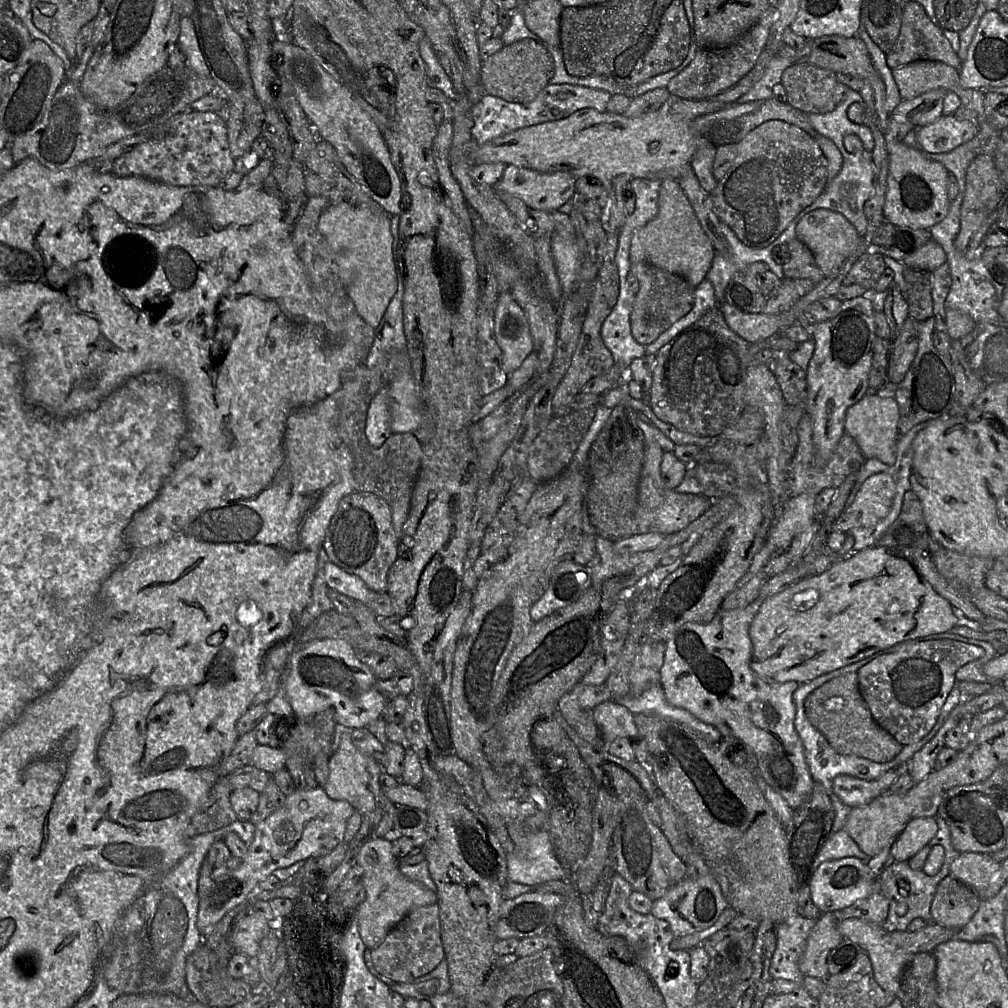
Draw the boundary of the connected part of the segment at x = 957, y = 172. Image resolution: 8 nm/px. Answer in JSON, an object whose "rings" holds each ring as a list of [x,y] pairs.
{"rings":[[[979,131],[974,138],[969,140],[950,152],[946,153],[928,153],[923,152],[928,158],[940,162],[945,166],[950,174],[956,178],[959,186],[959,193],[964,196],[966,171],[970,163],[978,155],[981,155],[981,141],[985,141],[980,137]]]}

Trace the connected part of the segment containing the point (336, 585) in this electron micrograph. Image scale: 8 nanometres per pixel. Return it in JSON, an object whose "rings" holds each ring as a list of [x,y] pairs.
{"rings":[[[328,561],[324,566],[327,586],[365,605],[372,601],[372,590],[356,575],[349,574]]]}

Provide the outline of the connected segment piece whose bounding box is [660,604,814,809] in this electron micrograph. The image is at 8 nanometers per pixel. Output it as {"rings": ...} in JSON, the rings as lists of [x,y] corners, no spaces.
{"rings":[[[751,604],[742,609],[719,609],[707,624],[684,624],[666,642],[660,684],[669,704],[687,710],[717,728],[722,738],[733,739],[750,752],[765,782],[796,809],[809,799],[814,785],[794,726],[793,693],[800,684],[768,683],[751,669],[749,628],[756,613],[757,605]]]}

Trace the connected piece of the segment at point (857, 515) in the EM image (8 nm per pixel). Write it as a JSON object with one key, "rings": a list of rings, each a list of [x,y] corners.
{"rings":[[[888,473],[868,477],[853,503],[835,519],[832,531],[847,532],[857,527],[874,527],[889,514],[895,493],[895,482]]]}

